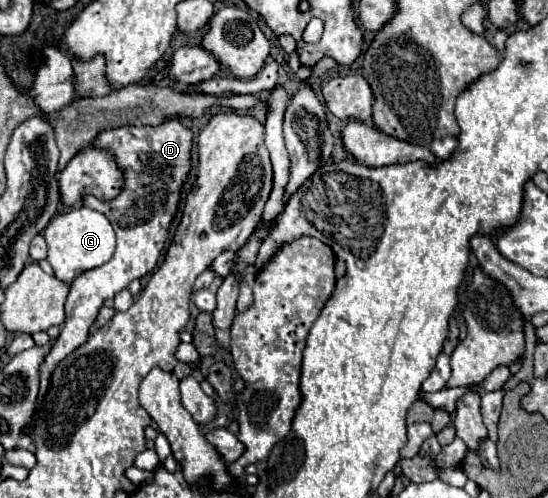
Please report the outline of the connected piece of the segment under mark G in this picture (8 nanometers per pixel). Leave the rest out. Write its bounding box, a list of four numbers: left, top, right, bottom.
[44,207,116,283]

